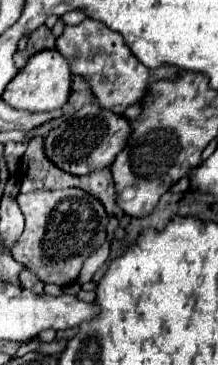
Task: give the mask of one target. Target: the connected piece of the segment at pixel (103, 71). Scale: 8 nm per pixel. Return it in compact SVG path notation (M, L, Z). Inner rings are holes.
M85 18L81 24L75 26L65 26L63 34L57 40L57 50L69 60L71 72L85 78L99 106L115 114L123 114L127 106L141 102L151 82L161 78L175 78L179 72L177 66L161 66L155 70L143 66L123 44L121 34L109 30L103 22L91 18Z

